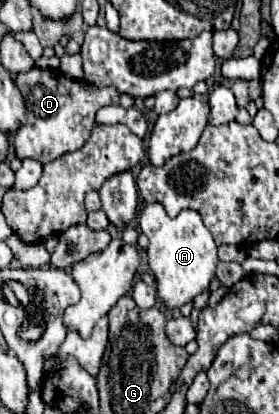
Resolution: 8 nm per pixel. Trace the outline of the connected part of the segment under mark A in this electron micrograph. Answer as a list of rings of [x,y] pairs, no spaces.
[[[148,204],[138,218],[140,230],[150,240],[148,264],[156,278],[158,298],[168,308],[180,308],[192,302],[198,294],[208,290],[210,280],[216,274],[218,254],[212,234],[202,224],[202,218],[194,210],[182,210],[176,218],[170,218],[160,204]]]

